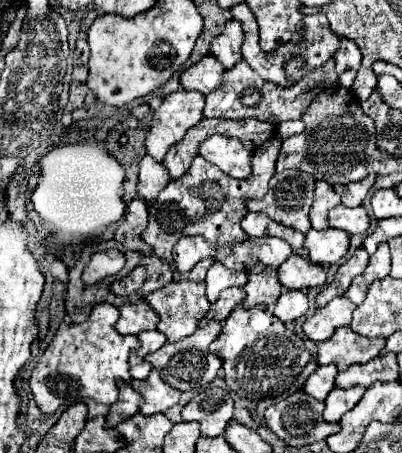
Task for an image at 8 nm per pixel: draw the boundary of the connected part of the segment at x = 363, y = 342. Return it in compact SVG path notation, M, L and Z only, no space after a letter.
M348 325L338 327L332 339L316 343L318 365L334 363L338 371L348 369L354 363L368 363L380 355L386 339L368 339L354 333Z

